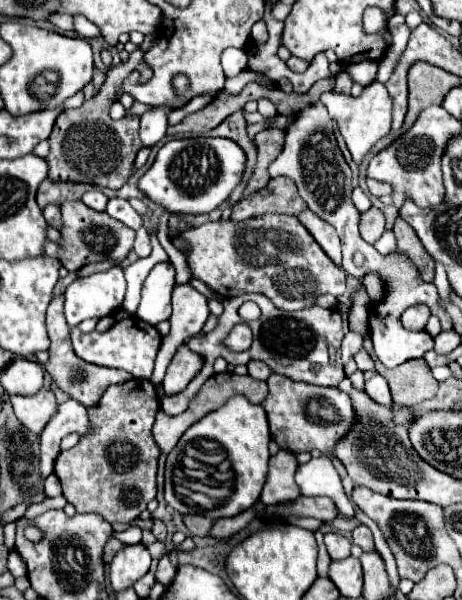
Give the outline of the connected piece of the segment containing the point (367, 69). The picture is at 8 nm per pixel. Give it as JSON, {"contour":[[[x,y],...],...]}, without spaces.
{"contour":[[[359,62],[359,64],[353,64],[351,66],[351,72],[353,72],[353,82],[359,82],[359,84],[371,84],[375,80],[375,74],[377,74],[377,62]]]}

